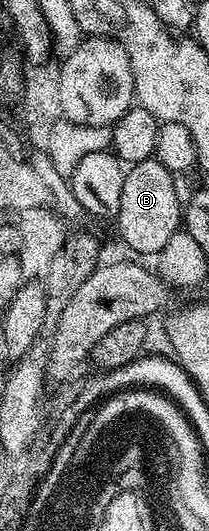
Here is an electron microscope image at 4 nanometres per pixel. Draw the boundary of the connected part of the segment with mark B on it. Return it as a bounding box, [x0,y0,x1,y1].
[115,157,183,256]

